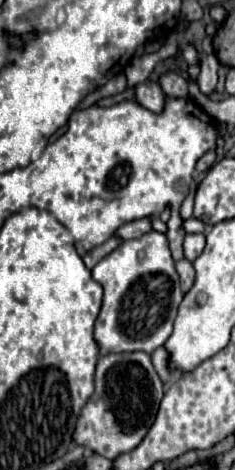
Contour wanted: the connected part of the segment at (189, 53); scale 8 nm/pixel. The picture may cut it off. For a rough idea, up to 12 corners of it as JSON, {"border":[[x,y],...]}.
{"border":[[193,44],[183,48],[187,72],[199,74],[199,52]]}

